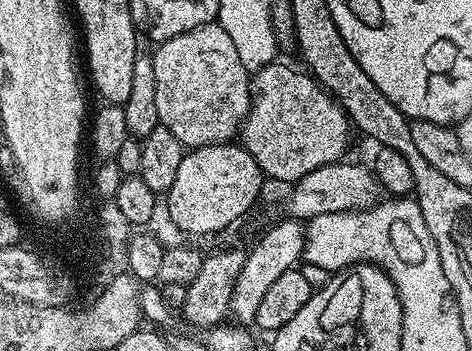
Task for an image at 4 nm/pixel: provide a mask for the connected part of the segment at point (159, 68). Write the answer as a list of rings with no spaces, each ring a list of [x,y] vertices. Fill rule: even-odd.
[[[216,23],[201,25],[161,42],[155,49],[152,56],[159,125],[172,131],[187,150],[233,142],[250,114],[252,77],[240,63],[228,31]]]

